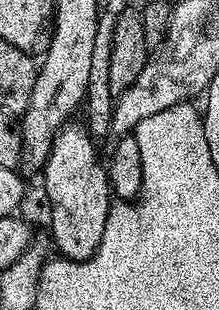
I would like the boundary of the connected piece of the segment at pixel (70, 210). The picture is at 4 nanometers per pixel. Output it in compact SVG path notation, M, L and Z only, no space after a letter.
M67 123L63 125L54 136L54 142L52 143L50 154L44 166L44 174L46 173L46 197L50 200L50 233L54 236L54 245L58 248L57 252L70 261L87 261L96 251L96 247L100 247L100 239L104 239L104 223L108 223L108 211L112 204L112 192L107 166L104 164L103 159L101 161L101 159L98 158L98 153L100 153L99 146L95 145L94 141L90 138L90 131L86 128L85 124L74 124L75 123Z

